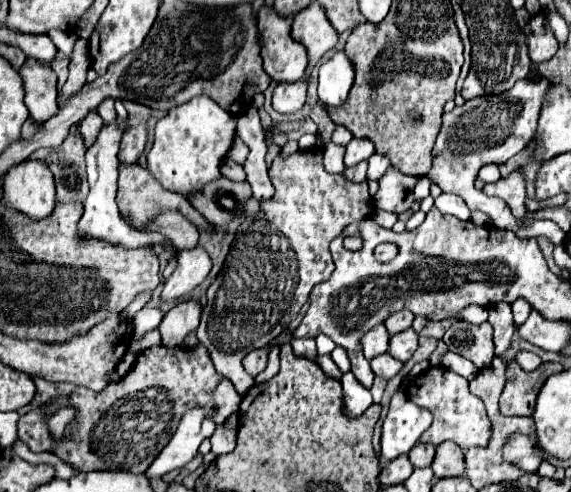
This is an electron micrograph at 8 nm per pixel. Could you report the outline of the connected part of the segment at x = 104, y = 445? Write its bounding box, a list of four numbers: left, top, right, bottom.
[17,346,241,474]

